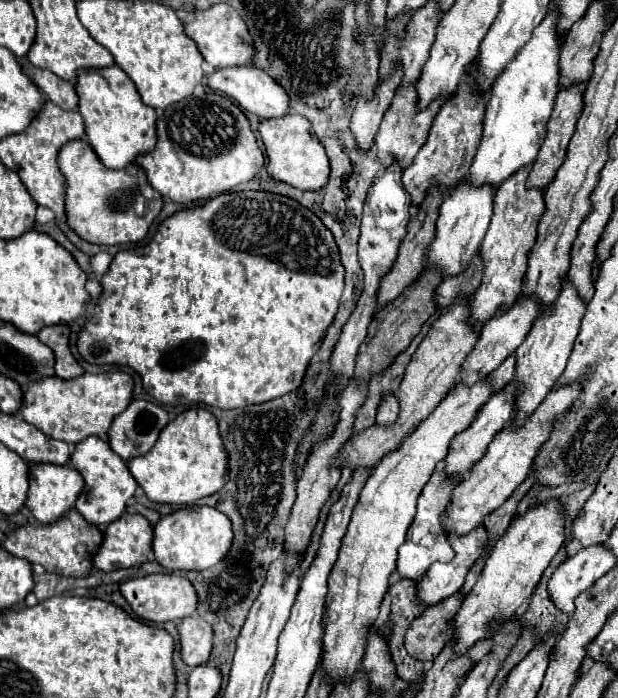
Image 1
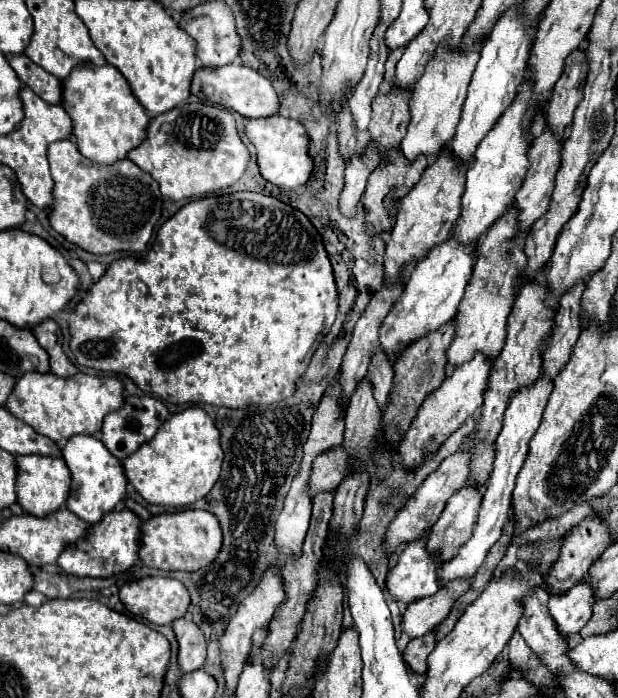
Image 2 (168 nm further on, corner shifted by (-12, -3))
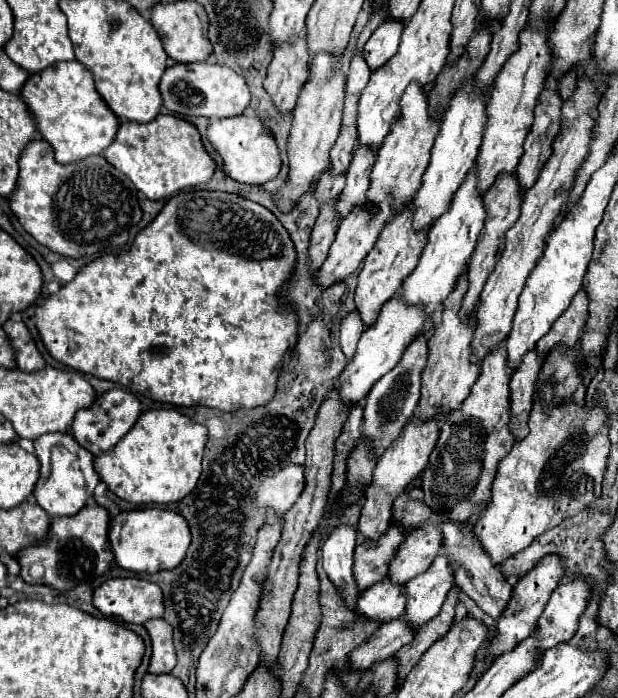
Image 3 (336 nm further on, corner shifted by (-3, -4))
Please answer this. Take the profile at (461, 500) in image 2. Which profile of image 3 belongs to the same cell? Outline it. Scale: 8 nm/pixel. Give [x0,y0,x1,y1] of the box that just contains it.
[387,523,441,585]

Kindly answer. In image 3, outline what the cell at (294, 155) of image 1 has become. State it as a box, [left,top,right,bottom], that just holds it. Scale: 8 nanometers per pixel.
[207,115,281,185]

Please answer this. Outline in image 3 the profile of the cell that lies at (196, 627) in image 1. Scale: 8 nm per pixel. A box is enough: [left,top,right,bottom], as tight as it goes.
[143,619,175,673]

